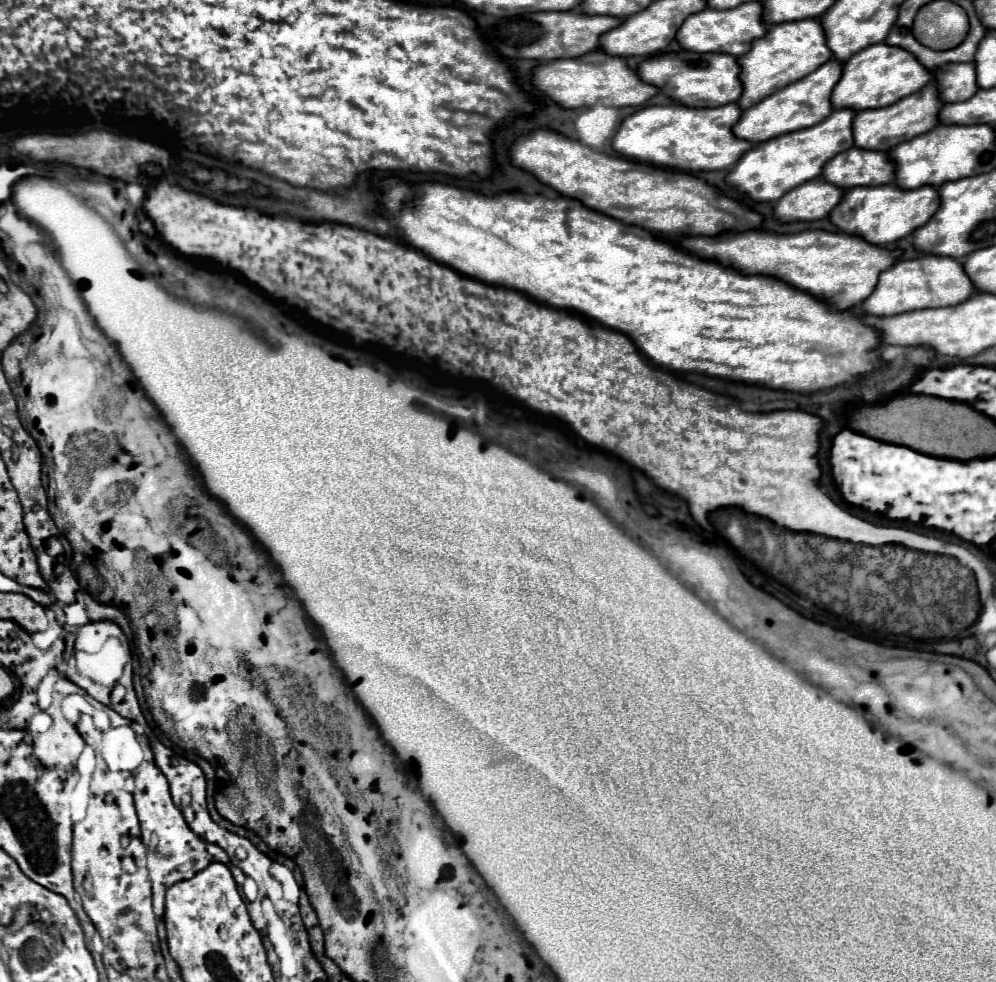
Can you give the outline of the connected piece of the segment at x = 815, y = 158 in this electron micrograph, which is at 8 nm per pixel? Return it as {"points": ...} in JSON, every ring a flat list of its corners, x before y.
{"points":[[834,109,830,117,814,127,794,131,790,135,780,135,778,139,770,139,766,143,758,143,738,161,734,171,730,171,730,175,726,177,728,185,732,185,740,193,746,193,754,201,778,201,782,195,802,185,804,181,820,177,822,167,834,155,854,147,854,117,854,109]]}

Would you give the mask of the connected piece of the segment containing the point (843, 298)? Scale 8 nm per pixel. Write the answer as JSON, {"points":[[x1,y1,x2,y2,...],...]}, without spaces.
{"points":[[744,231,744,233,722,233,718,237,682,237,678,241,680,247,686,247,686,251,694,251,694,255,702,259,718,259,718,263,732,265,734,269,742,273,762,273,772,275,776,279,786,281,788,285,808,291,810,295,828,301,834,309,848,309,854,305,862,305,872,291,878,285,878,277,882,271,886,271,898,257,904,253,902,249,890,249,872,245,860,235,848,235,848,233,828,233,828,231,802,231,794,235,776,235,768,231]]}

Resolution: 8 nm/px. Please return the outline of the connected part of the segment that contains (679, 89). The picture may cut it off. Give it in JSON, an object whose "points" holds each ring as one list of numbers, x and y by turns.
{"points":[[660,53,640,63,638,75,642,75,642,81,660,87,662,93,688,107,720,107,736,103,742,97,738,57,724,53]]}

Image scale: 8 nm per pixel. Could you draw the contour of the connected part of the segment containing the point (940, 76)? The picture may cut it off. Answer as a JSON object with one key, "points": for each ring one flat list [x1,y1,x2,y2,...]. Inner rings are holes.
{"points":[[952,63,942,71,934,71,934,79,944,103,968,101,978,93,974,63]]}

